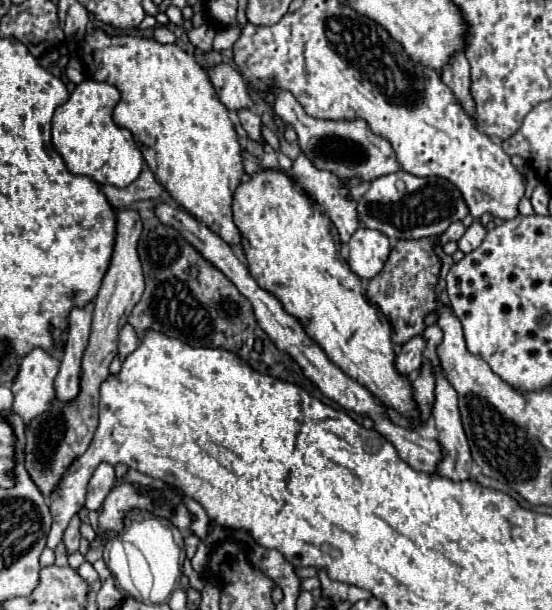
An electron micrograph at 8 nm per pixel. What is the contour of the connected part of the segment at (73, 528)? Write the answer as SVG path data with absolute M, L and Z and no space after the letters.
M75 514L75 518L71 518L71 522L69 522L67 530L65 530L65 536L63 536L63 542L65 542L69 554L79 550L79 542L81 542L79 528L81 528L81 518L79 518L79 514Z

